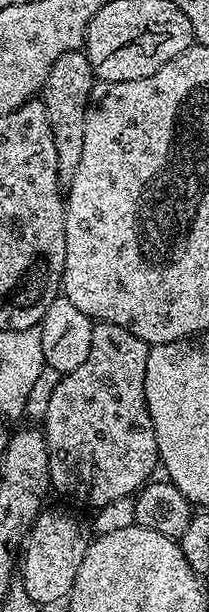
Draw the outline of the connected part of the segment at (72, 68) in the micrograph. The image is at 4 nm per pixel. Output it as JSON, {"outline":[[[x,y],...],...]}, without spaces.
{"outline":[[[86,51],[66,52],[49,66],[49,74],[45,78],[41,89],[41,99],[45,106],[45,114],[49,114],[49,130],[53,130],[53,143],[57,150],[57,174],[60,185],[70,185],[73,174],[77,174],[77,166],[81,166],[81,149],[85,147],[85,118],[87,117],[87,105],[91,103],[91,90],[97,81],[95,72],[89,66],[89,58]]]}

